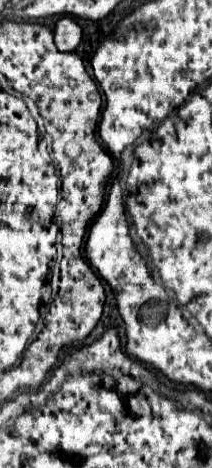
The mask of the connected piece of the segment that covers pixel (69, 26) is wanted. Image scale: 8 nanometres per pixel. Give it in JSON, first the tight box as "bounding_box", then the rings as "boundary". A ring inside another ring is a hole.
{"bounding_box":[55,17,81,51],"boundary":[[[61,17],[55,25],[55,45],[59,51],[73,51],[81,41],[81,25],[73,17]]]}

